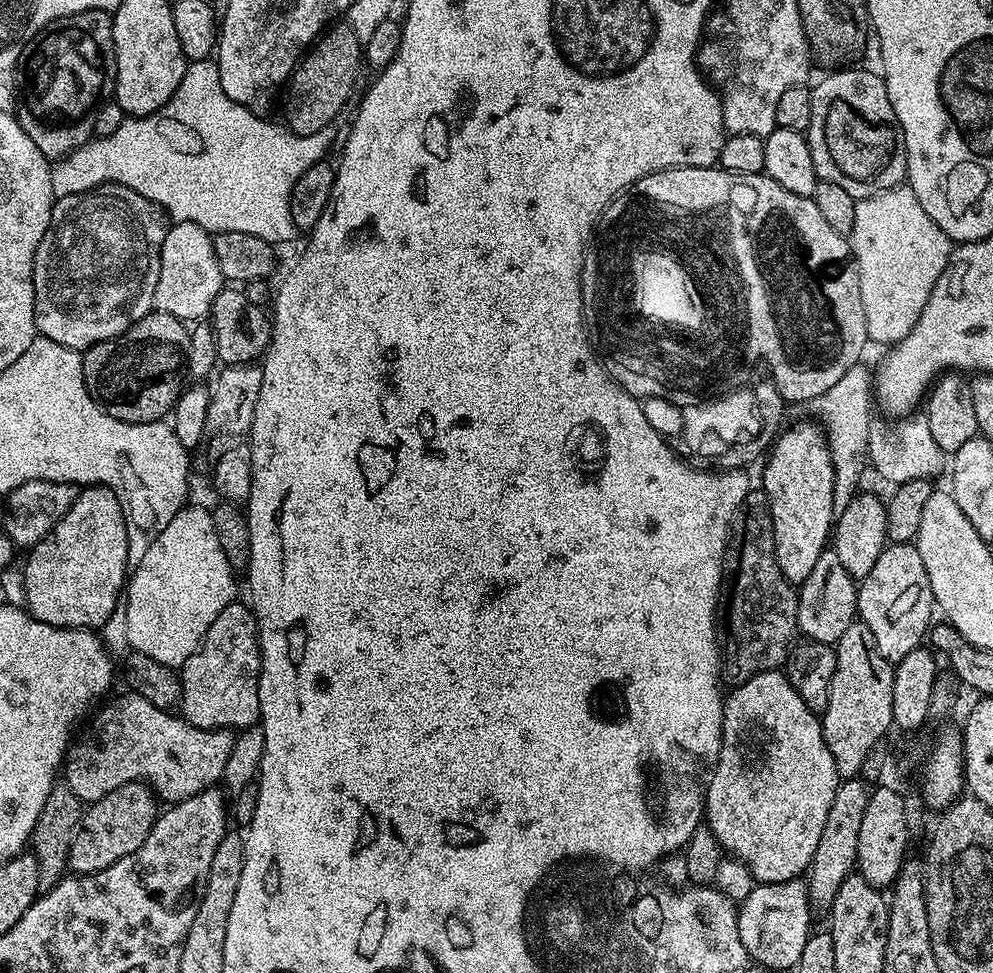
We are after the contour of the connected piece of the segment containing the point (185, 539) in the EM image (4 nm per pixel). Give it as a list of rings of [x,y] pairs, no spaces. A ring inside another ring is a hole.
[[[185,506],[181,512],[174,514],[174,518],[170,518],[166,530],[162,530],[162,534],[150,542],[146,558],[142,558],[142,562],[131,569],[126,581],[126,603],[122,610],[126,614],[129,649],[146,654],[146,658],[154,658],[154,662],[179,669],[200,649],[206,630],[210,630],[218,614],[222,614],[222,610],[226,610],[226,606],[237,599],[235,575],[237,573],[223,552],[211,511],[207,507]]]

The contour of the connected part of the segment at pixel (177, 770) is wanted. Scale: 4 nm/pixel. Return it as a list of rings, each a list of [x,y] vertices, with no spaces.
[[[136,692],[125,693],[117,700],[109,699],[109,704],[87,721],[88,729],[71,741],[64,758],[63,783],[74,790],[81,802],[101,800],[108,792],[118,790],[118,786],[141,782],[161,801],[179,802],[205,792],[223,777],[226,758],[230,758],[236,741],[229,729],[199,728],[154,706],[154,702],[146,702]]]

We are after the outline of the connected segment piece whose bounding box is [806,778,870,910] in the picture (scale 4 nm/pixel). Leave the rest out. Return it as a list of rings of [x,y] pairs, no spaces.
[[[844,778],[840,781],[826,818],[826,827],[822,829],[822,839],[818,841],[818,850],[814,850],[812,867],[806,873],[808,899],[813,909],[827,909],[834,902],[834,894],[838,894],[838,886],[842,886],[846,877],[853,875],[858,854],[858,833],[862,826],[862,814],[866,814],[869,791],[869,785],[860,778]]]

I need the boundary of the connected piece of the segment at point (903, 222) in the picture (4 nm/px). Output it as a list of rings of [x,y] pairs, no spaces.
[[[907,186],[891,188],[874,194],[865,200],[856,201],[854,226],[850,233],[852,259],[858,274],[858,286],[862,294],[862,314],[866,314],[868,339],[873,345],[891,346],[900,343],[918,322],[938,278],[946,270],[954,242],[922,210],[914,190]]]

